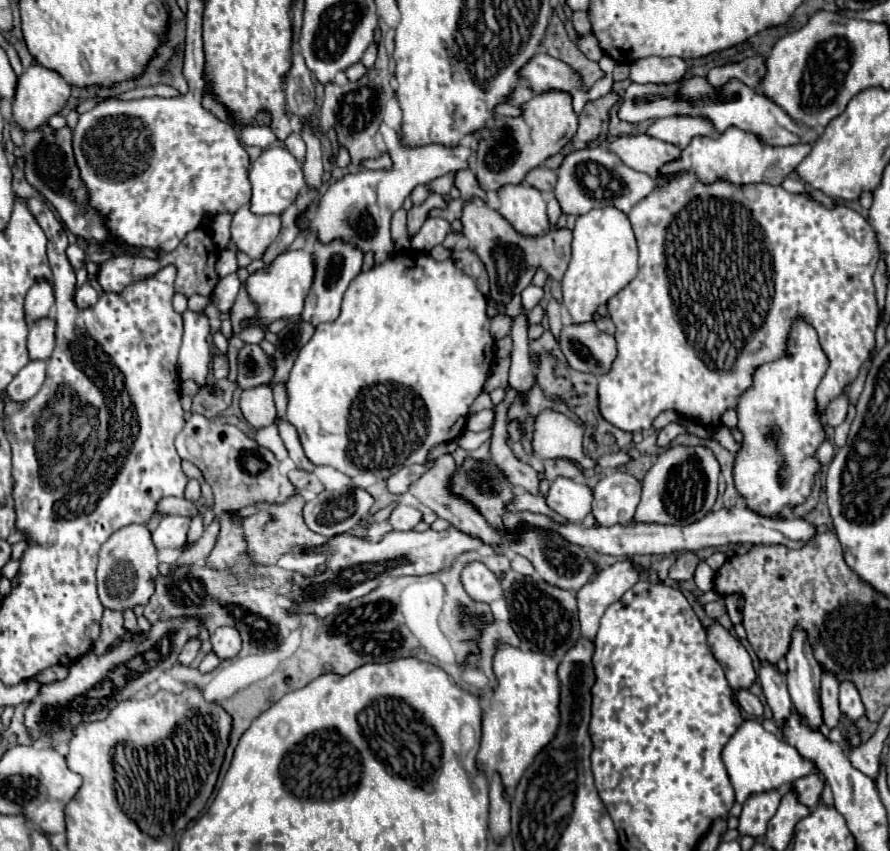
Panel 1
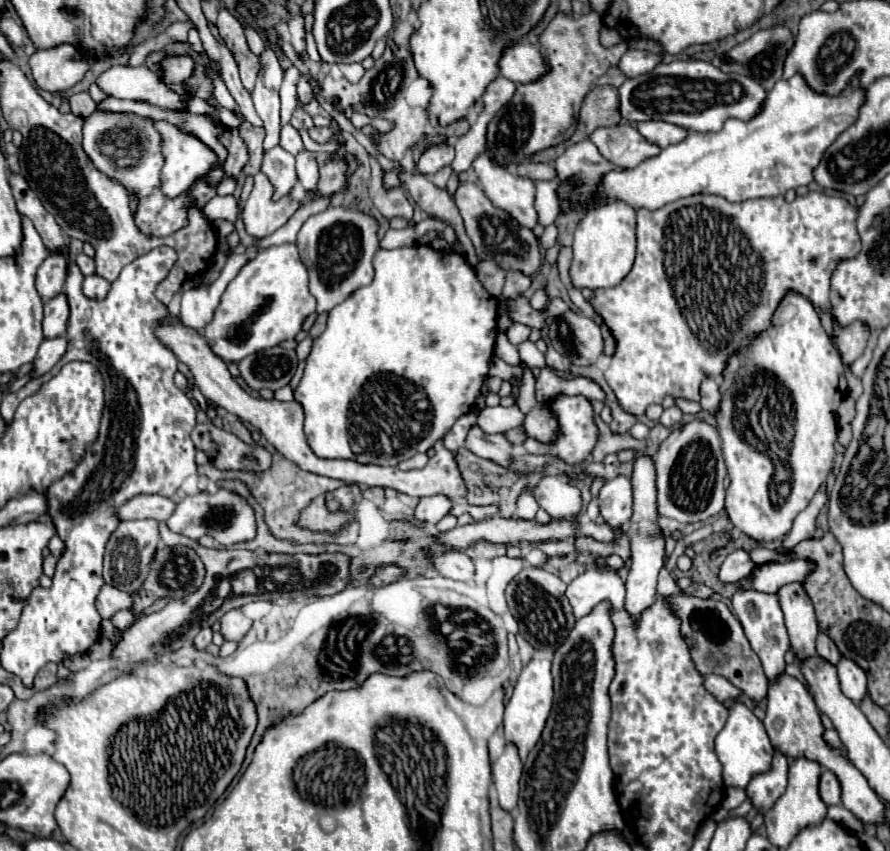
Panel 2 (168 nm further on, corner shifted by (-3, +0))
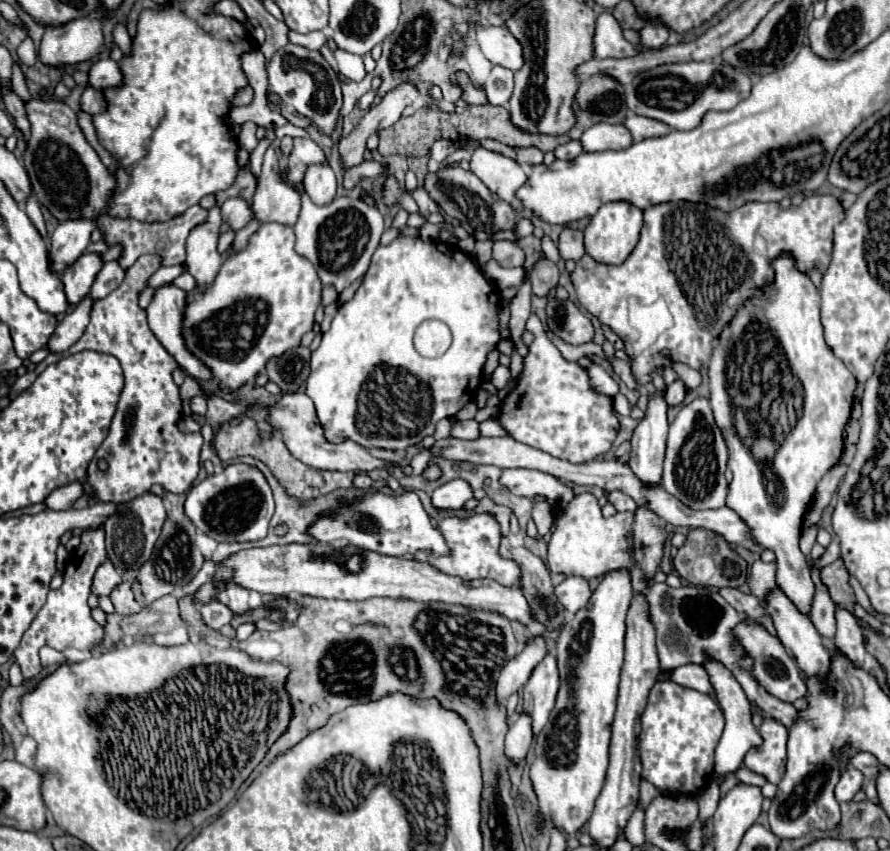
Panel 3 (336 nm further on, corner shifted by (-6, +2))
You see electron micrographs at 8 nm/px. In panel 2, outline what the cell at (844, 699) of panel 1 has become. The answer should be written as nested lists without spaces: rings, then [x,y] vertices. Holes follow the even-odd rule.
[[[840,657],[838,661],[838,679],[842,685],[842,691],[846,697],[850,697],[854,703],[860,703],[866,695],[866,673],[860,669],[854,661]]]

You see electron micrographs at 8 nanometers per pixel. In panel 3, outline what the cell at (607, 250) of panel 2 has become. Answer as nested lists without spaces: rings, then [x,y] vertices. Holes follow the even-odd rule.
[[[617,201],[617,203],[607,203],[603,205],[589,221],[589,225],[585,227],[583,235],[585,235],[585,253],[589,257],[593,257],[597,263],[605,263],[605,265],[621,265],[631,251],[635,249],[637,241],[639,241],[639,231],[643,227],[643,211]]]

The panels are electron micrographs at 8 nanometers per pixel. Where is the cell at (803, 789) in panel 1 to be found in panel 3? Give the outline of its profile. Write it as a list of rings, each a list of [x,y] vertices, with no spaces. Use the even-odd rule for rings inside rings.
[[[847,767],[843,773],[841,773],[841,779],[835,787],[835,797],[837,801],[851,801],[853,795],[861,789],[863,785],[863,773],[853,769],[853,767]]]

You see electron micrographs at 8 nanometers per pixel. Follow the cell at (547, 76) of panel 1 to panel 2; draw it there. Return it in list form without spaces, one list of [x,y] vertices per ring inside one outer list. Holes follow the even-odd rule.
[[[516,41],[502,49],[498,69],[500,75],[504,75],[506,79],[514,83],[526,83],[546,73],[546,61],[538,47],[524,41]]]

